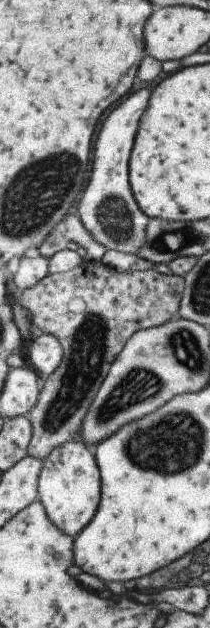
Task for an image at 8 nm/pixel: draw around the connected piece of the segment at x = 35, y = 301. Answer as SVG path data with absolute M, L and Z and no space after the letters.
M82 260L74 269L48 273L32 287L22 290L18 303L30 312L31 323L44 334L56 337L63 351L58 367L46 376L37 402L27 413L32 430L27 455L42 461L55 447L77 438L90 402L127 339L138 330L162 325L176 315L183 287L183 276L160 274L152 269L118 272L100 261Z

